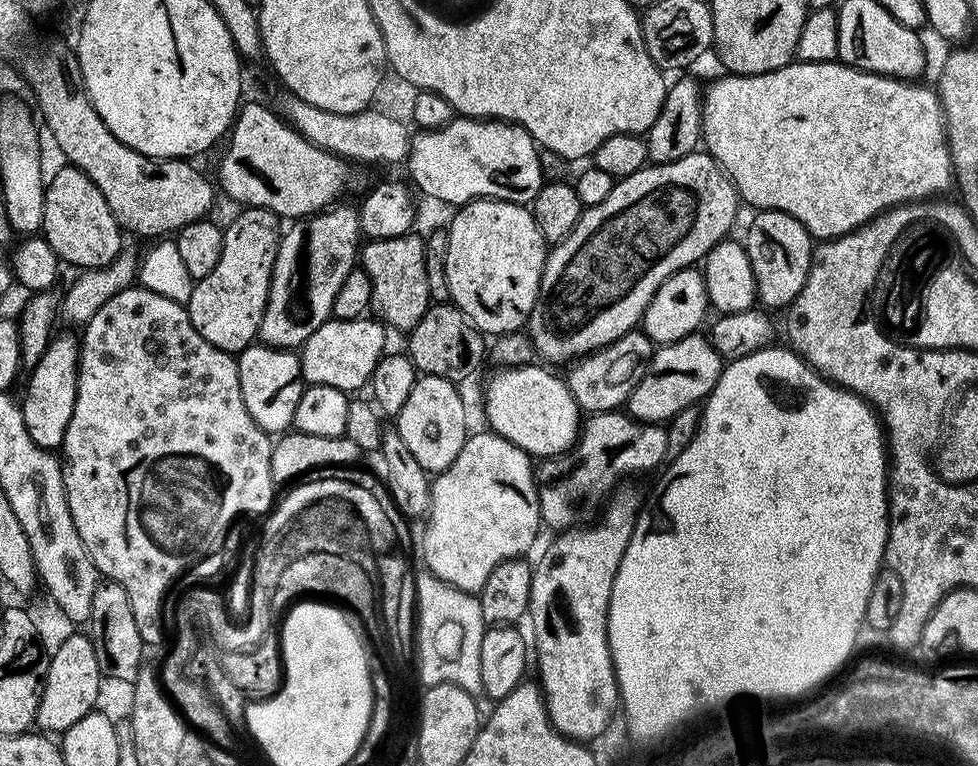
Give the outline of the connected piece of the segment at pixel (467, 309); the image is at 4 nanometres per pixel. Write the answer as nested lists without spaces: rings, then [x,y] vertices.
[[[485,198],[483,200],[474,200],[470,204],[465,204],[459,209],[460,212],[453,218],[452,224],[447,225],[449,234],[449,246],[446,251],[446,282],[449,286],[449,294],[451,296],[451,303],[463,310],[468,316],[471,324],[479,328],[481,332],[487,334],[489,337],[497,338],[506,335],[508,332],[521,331],[528,323],[528,316],[534,310],[536,299],[540,293],[540,279],[542,278],[542,270],[544,269],[544,261],[547,260],[550,251],[549,245],[545,244],[542,234],[538,230],[538,226],[534,222],[531,211],[523,204],[511,204],[509,200],[493,200]]]

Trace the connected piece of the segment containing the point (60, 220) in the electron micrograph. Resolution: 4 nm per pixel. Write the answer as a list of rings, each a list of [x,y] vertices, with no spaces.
[[[63,167],[57,170],[53,180],[51,177],[47,181],[44,190],[43,239],[47,240],[65,265],[73,264],[76,270],[104,268],[114,262],[125,247],[122,225],[98,186],[83,170]]]

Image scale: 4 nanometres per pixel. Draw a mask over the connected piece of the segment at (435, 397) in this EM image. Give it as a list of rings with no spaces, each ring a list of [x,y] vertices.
[[[421,375],[414,390],[410,390],[410,398],[406,398],[406,406],[402,406],[394,418],[394,426],[398,434],[402,434],[402,442],[406,442],[410,454],[414,454],[414,458],[418,458],[418,462],[422,462],[430,474],[445,472],[454,458],[458,458],[470,435],[464,400],[456,388],[459,387],[446,378]]]

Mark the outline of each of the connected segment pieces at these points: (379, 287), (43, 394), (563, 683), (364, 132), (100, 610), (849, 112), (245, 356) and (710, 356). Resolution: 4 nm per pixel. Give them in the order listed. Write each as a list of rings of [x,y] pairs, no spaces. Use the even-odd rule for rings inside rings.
[[[414,235],[368,240],[359,249],[359,263],[370,278],[372,287],[371,315],[391,331],[393,328],[401,334],[407,334],[414,326],[418,326],[418,322],[422,322],[426,310],[430,307],[424,253],[425,237]]]
[[[57,335],[48,345],[41,360],[31,369],[28,389],[24,392],[24,425],[38,446],[56,450],[64,443],[70,414],[74,414],[76,401],[76,375],[80,369],[80,346],[77,337]]]
[[[619,492],[607,501],[603,509],[604,524],[596,522],[591,526],[570,528],[555,537],[542,563],[533,568],[530,582],[530,636],[534,641],[534,668],[540,671],[538,683],[544,694],[544,705],[553,726],[563,736],[581,742],[592,741],[595,735],[602,734],[609,712],[619,703],[620,688],[616,685],[616,671],[608,645],[608,607],[614,578],[618,574],[622,554],[626,554],[626,546],[630,542],[630,534],[634,530],[638,509],[642,504],[642,500],[634,493]]]
[[[296,96],[289,97],[290,104],[280,110],[289,123],[305,140],[310,140],[324,151],[330,151],[341,158],[376,162],[403,163],[411,148],[411,131],[407,123],[393,120],[367,108],[354,114],[334,114],[332,111],[318,110],[316,106],[302,102]]]
[[[105,579],[96,585],[94,602],[90,606],[90,627],[101,673],[110,678],[134,681],[145,663],[146,636],[138,634],[138,620],[134,618],[134,610],[130,610],[130,598],[126,598],[126,590],[122,590],[118,582]]]
[[[793,62],[776,72],[757,76],[737,76],[724,74],[721,80],[705,87],[702,92],[703,131],[702,144],[708,155],[713,156],[723,172],[731,180],[741,201],[753,204],[753,209],[772,209],[792,215],[817,241],[834,240],[845,236],[856,228],[861,228],[873,216],[888,211],[889,208],[907,205],[911,201],[944,194],[953,187],[952,155],[948,153],[948,135],[944,133],[944,112],[940,108],[940,98],[935,87],[919,88],[908,78],[879,76],[877,72],[866,72],[863,68],[851,68],[843,62]]]
[[[253,342],[239,353],[236,365],[238,382],[242,386],[242,402],[246,402],[250,418],[254,418],[263,432],[283,434],[289,431],[295,425],[298,402],[306,387],[299,355],[286,348],[272,348],[268,344]]]
[[[691,334],[680,341],[659,345],[653,351],[652,361],[626,405],[627,415],[641,424],[663,425],[682,410],[699,405],[714,390],[721,372],[726,367],[724,357],[714,350],[707,335]]]

